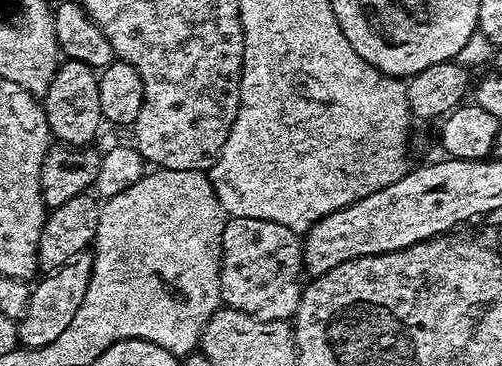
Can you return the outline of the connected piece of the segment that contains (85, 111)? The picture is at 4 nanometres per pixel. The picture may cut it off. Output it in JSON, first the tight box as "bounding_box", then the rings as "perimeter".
{"bounding_box":[43,60,103,148],"perimeter":[[[65,60],[58,65],[57,75],[51,80],[43,99],[45,119],[49,125],[50,135],[58,143],[67,146],[85,148],[103,126],[101,109],[99,108],[98,71],[87,64]]]}

